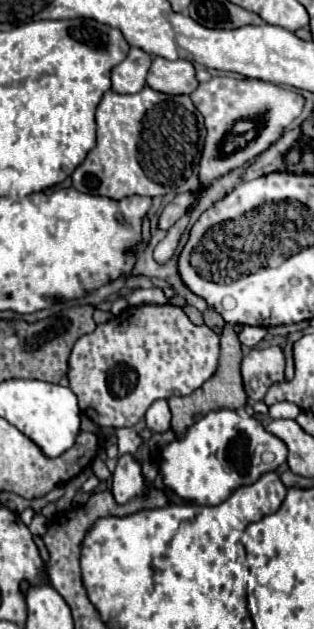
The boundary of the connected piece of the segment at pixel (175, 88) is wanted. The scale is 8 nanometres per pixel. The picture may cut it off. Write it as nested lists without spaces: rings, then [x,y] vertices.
[[[155,57],[147,75],[147,85],[169,95],[191,95],[199,83],[191,61],[169,61],[163,57]]]

